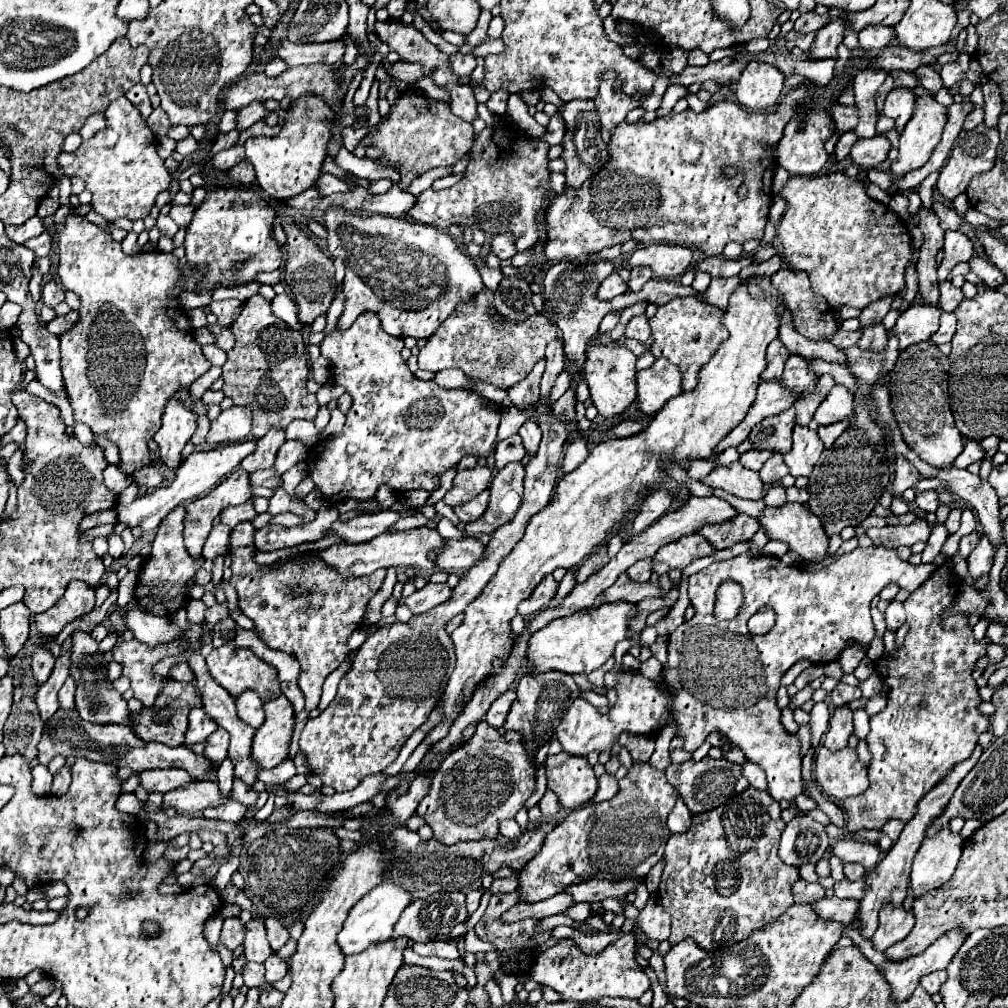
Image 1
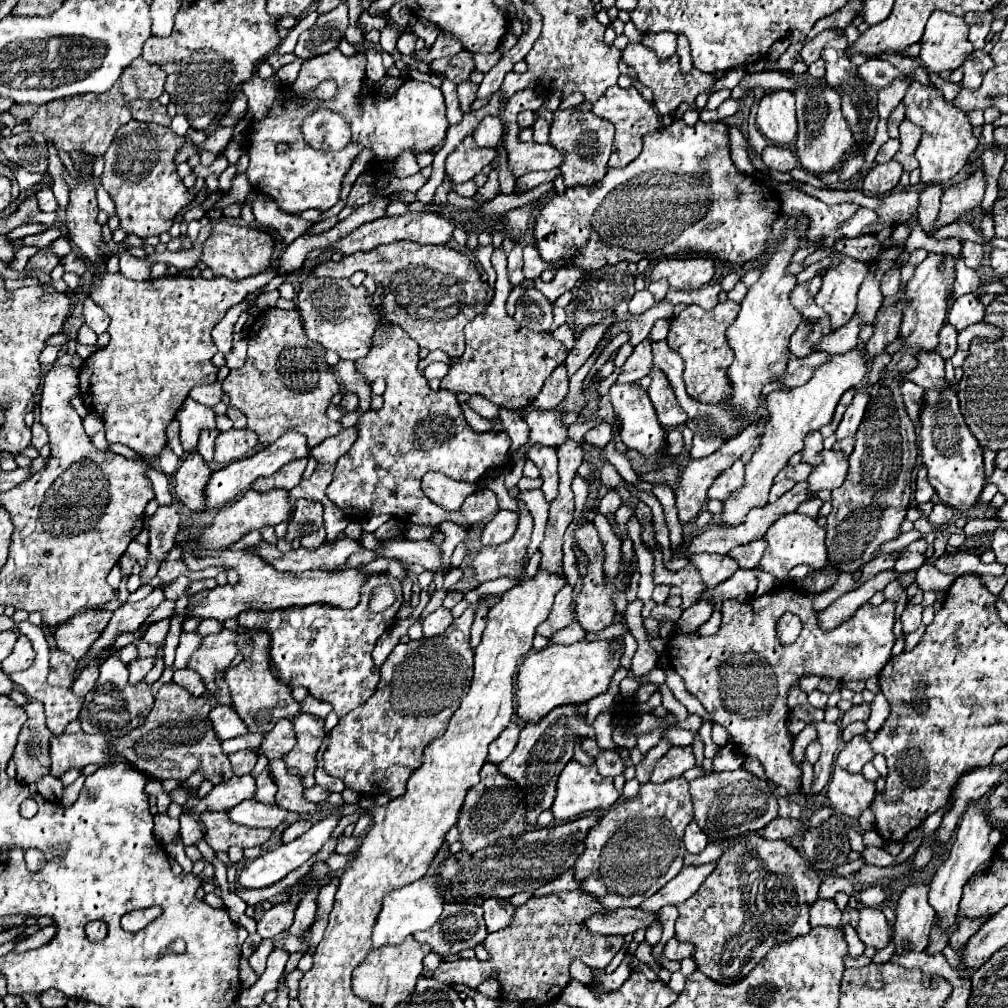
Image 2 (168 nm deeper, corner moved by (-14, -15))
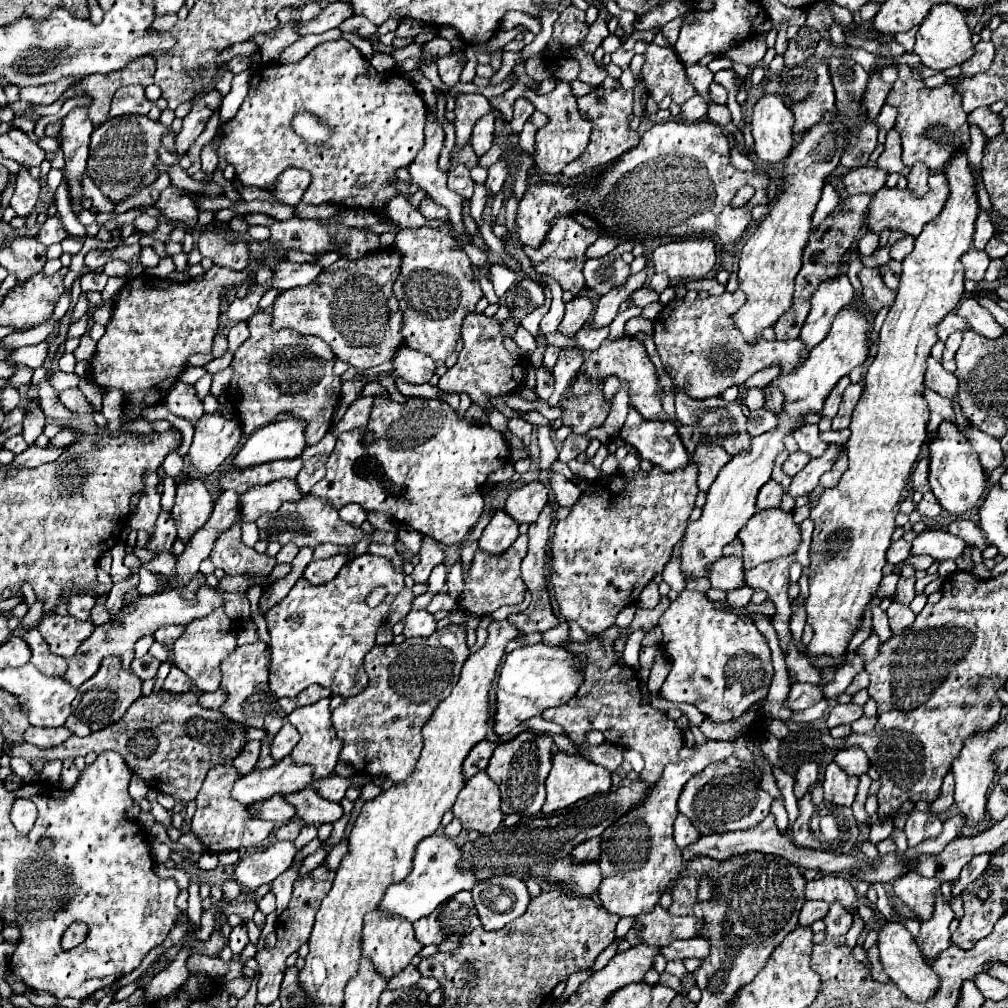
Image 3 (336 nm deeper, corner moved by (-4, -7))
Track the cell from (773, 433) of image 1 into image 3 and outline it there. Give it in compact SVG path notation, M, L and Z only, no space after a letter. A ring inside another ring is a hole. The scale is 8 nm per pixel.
M803 426L803 428L795 430L793 436L799 444L799 450L811 454L813 458L819 458L827 450L827 444L819 438L819 428L817 426Z

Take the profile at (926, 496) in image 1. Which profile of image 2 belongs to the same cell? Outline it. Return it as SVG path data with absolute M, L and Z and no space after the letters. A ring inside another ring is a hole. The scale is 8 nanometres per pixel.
M937 502L937 504L933 506L933 510L931 510L931 514L927 516L927 520L929 520L933 526L941 526L941 524L951 522L953 516L955 516L955 510L953 510L951 506L947 506L947 504L943 504L943 502Z

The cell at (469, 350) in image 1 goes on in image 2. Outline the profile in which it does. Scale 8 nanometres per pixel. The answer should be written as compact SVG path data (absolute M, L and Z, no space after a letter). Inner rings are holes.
M501 248L493 252L491 264L497 272L495 296L479 316L471 318L465 324L467 348L463 356L451 364L447 376L441 380L441 388L451 392L483 394L501 408L521 410L535 400L547 376L559 364L565 362L569 350L559 340L555 340L549 332L531 332L515 324L515 320L505 310L505 300L511 292L511 284L507 280L507 256Z

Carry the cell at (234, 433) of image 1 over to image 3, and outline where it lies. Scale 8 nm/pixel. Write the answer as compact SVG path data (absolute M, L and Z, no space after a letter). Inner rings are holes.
M205 412L195 424L193 444L189 448L189 462L199 474L213 474L227 458L231 458L241 440L241 426L221 412Z

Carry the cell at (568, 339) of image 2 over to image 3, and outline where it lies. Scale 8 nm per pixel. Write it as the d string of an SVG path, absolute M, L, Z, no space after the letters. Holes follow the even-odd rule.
M547 345L545 352L543 354L543 365L549 369L550 371L553 371L553 368L557 362L560 348L557 348L553 345Z

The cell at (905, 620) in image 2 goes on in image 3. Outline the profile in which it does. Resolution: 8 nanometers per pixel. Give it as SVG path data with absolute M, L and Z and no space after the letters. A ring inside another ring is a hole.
M899 576L897 602L909 604L913 598L915 598L915 578L903 578L903 576Z

